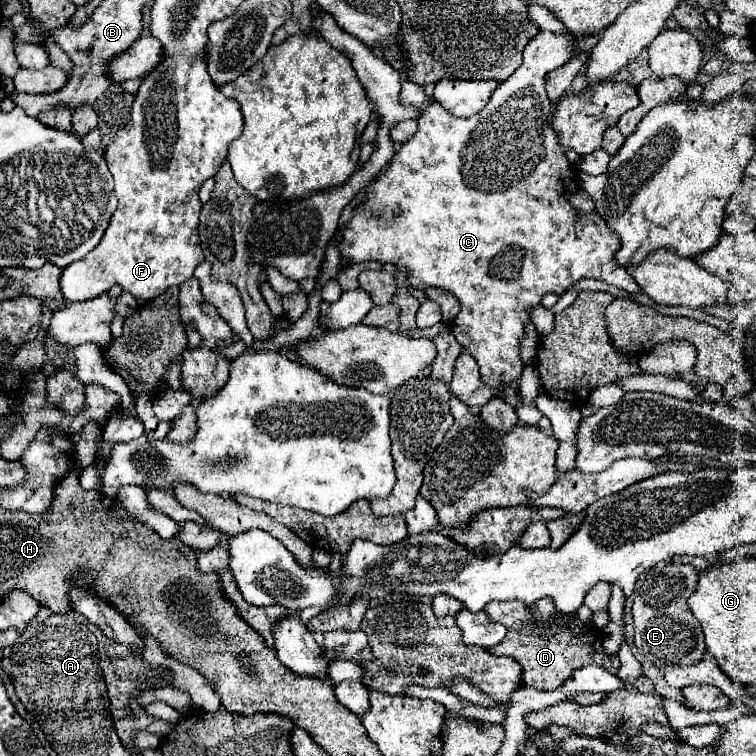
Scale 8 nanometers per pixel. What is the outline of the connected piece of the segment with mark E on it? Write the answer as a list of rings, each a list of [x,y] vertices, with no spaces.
[[[667,564],[663,568],[649,568],[645,570],[645,580],[635,594],[633,600],[633,624],[635,624],[635,648],[655,666],[667,664],[695,664],[705,654],[705,634],[697,618],[687,608],[687,598],[695,592],[697,586],[697,570],[685,564]]]

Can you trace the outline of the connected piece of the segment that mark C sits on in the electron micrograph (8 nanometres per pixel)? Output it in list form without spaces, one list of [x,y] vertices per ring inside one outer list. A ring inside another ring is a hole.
[[[539,32],[535,38],[531,38],[527,42],[529,46],[525,46],[523,50],[523,62],[521,66],[515,70],[515,74],[511,74],[505,82],[501,82],[497,86],[497,90],[493,92],[493,98],[489,100],[489,104],[483,108],[481,114],[473,116],[473,118],[457,118],[449,112],[445,112],[445,108],[441,108],[437,102],[431,102],[421,118],[417,120],[419,124],[419,132],[417,136],[413,136],[411,140],[403,142],[403,146],[395,152],[389,168],[373,182],[373,186],[369,186],[367,196],[363,200],[363,204],[355,210],[355,216],[351,218],[351,222],[345,226],[343,230],[343,242],[341,242],[341,256],[353,260],[353,262],[365,262],[365,260],[377,260],[377,262],[391,262],[397,264],[401,268],[409,270],[409,282],[417,288],[417,290],[427,290],[427,288],[443,288],[445,292],[449,292],[453,298],[459,300],[461,310],[459,310],[459,318],[453,320],[451,330],[457,338],[457,342],[477,360],[479,368],[481,368],[481,380],[495,390],[495,396],[501,394],[501,388],[509,386],[513,380],[517,380],[523,372],[523,360],[521,360],[521,340],[525,336],[525,326],[531,322],[529,312],[533,308],[537,308],[541,304],[541,298],[547,292],[555,292],[555,294],[563,294],[567,288],[571,288],[577,280],[581,278],[597,278],[597,280],[605,280],[607,284],[613,284],[625,292],[641,292],[641,288],[637,286],[637,282],[633,282],[633,278],[629,278],[629,272],[623,270],[621,266],[613,266],[613,250],[617,250],[617,238],[613,238],[613,234],[609,234],[605,230],[605,222],[601,222],[601,216],[597,212],[579,212],[569,198],[575,192],[581,192],[579,186],[579,178],[575,178],[575,170],[571,168],[567,156],[565,156],[565,146],[561,146],[557,132],[551,128],[549,124],[549,114],[551,114],[551,102],[549,96],[545,92],[543,86],[543,78],[547,72],[551,72],[553,68],[559,68],[561,64],[565,64],[565,60],[569,60],[575,54],[575,36],[569,38],[561,38],[557,34],[551,32]]]

